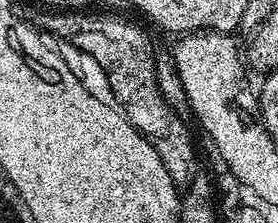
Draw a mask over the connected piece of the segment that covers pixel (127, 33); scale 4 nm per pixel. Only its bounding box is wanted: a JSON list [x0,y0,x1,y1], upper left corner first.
[46,17,199,186]

